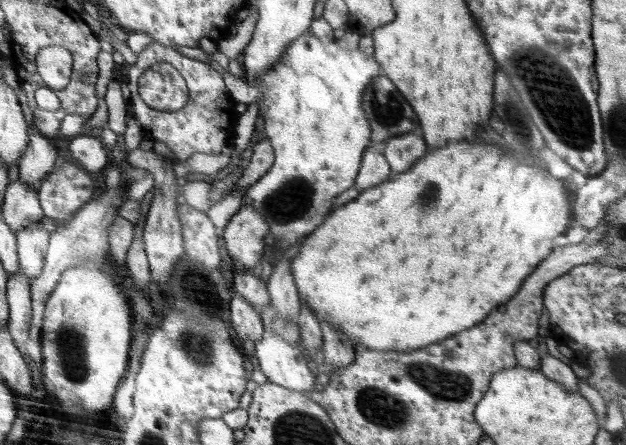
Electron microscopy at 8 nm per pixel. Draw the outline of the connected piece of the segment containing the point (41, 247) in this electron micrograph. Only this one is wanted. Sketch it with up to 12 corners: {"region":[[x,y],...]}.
{"region":[[42,221],[18,232],[21,268],[34,280],[44,272],[51,243]]}

